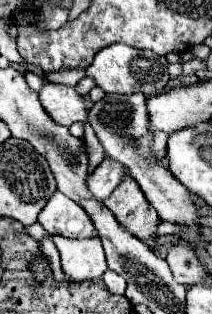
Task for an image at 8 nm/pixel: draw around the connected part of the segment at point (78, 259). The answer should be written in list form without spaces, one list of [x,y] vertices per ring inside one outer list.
[[[33,223],[27,227],[27,233],[35,241],[51,239],[61,253],[61,267],[67,279],[85,281],[99,279],[107,271],[107,261],[103,255],[103,247],[97,237],[93,239],[65,239],[59,235],[49,235],[41,223]]]

